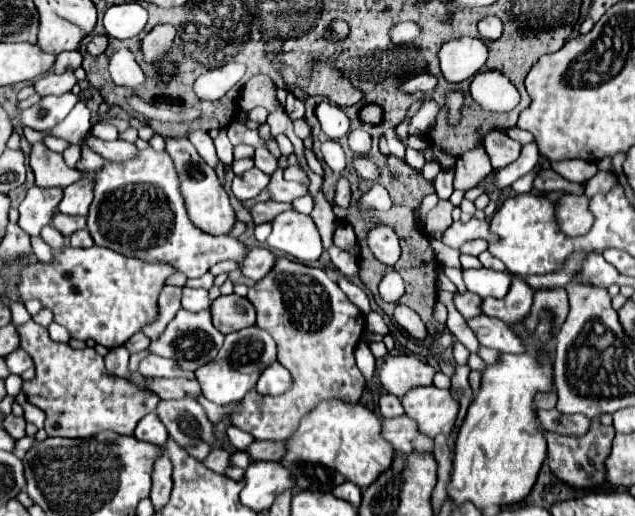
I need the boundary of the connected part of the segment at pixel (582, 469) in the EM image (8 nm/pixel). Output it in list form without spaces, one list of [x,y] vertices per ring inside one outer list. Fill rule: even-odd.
[[[600,421],[592,423],[592,431],[588,431],[588,435],[584,435],[584,439],[546,433],[548,465],[558,479],[562,479],[574,487],[582,489],[588,485],[602,483],[604,481],[604,459],[608,457],[612,439],[614,439],[614,427],[604,427]]]

